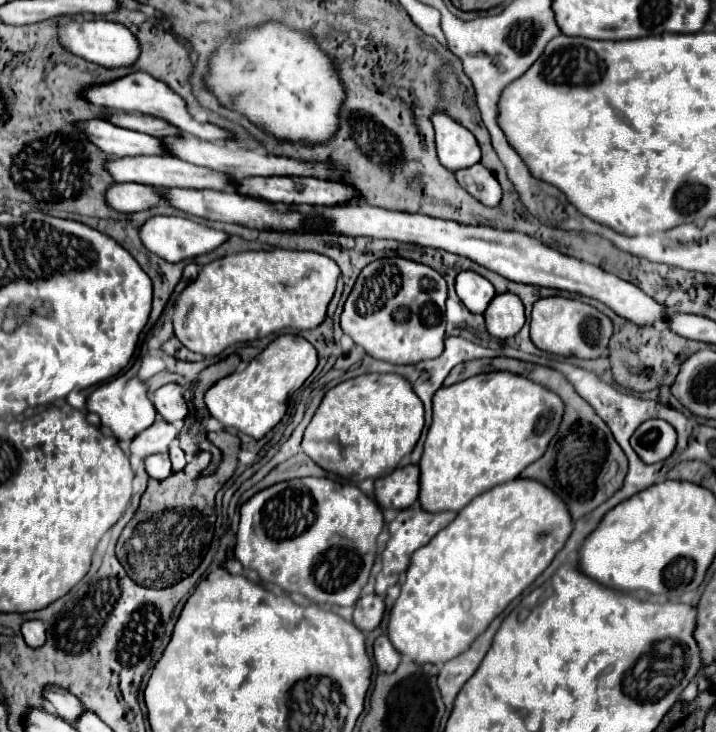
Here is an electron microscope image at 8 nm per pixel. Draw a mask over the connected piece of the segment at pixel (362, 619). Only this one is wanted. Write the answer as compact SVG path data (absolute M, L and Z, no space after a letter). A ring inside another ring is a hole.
M368 594L362 596L356 606L354 606L354 624L362 630L362 632L372 632L384 618L384 598L376 596L376 594Z

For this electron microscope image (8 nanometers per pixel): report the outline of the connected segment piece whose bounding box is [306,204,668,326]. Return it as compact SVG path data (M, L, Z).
M346 204L346 206L320 206L320 208L306 208L308 216L316 214L316 226L320 226L320 220L324 216L324 228L326 222L330 222L330 230L334 234L346 234L346 236L370 236L370 238L388 238L398 242L410 242L418 246L428 248L440 248L458 256L466 256L472 262L522 284L534 284L544 288L556 288L566 290L574 294L582 294L594 300L600 300L602 304L610 306L616 314L632 320L634 324L660 324L664 322L664 314L668 310L654 302L650 296L646 296L638 286L604 272L602 268L580 262L572 256L566 256L548 244L540 242L538 238L514 232L514 230L500 230L492 226L472 226L472 224L460 224L452 220L440 220L424 214L410 214L410 212L392 212L386 208L370 206L370 204Z

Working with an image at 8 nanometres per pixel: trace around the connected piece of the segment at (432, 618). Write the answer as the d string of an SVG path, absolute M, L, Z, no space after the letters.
M518 476L518 480L508 480L480 494L458 512L452 524L412 556L406 572L408 578L390 612L388 636L392 644L402 656L418 664L444 664L460 656L470 648L476 636L480 636L488 624L548 568L552 558L564 548L572 530L574 524L568 504L538 480Z

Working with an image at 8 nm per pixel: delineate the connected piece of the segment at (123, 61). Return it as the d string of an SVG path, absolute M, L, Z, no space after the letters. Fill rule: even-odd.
M90 20L90 22L68 22L60 26L60 42L64 48L68 48L72 54L100 64L104 68L126 68L136 64L140 56L140 46L136 36L118 22L108 20Z

